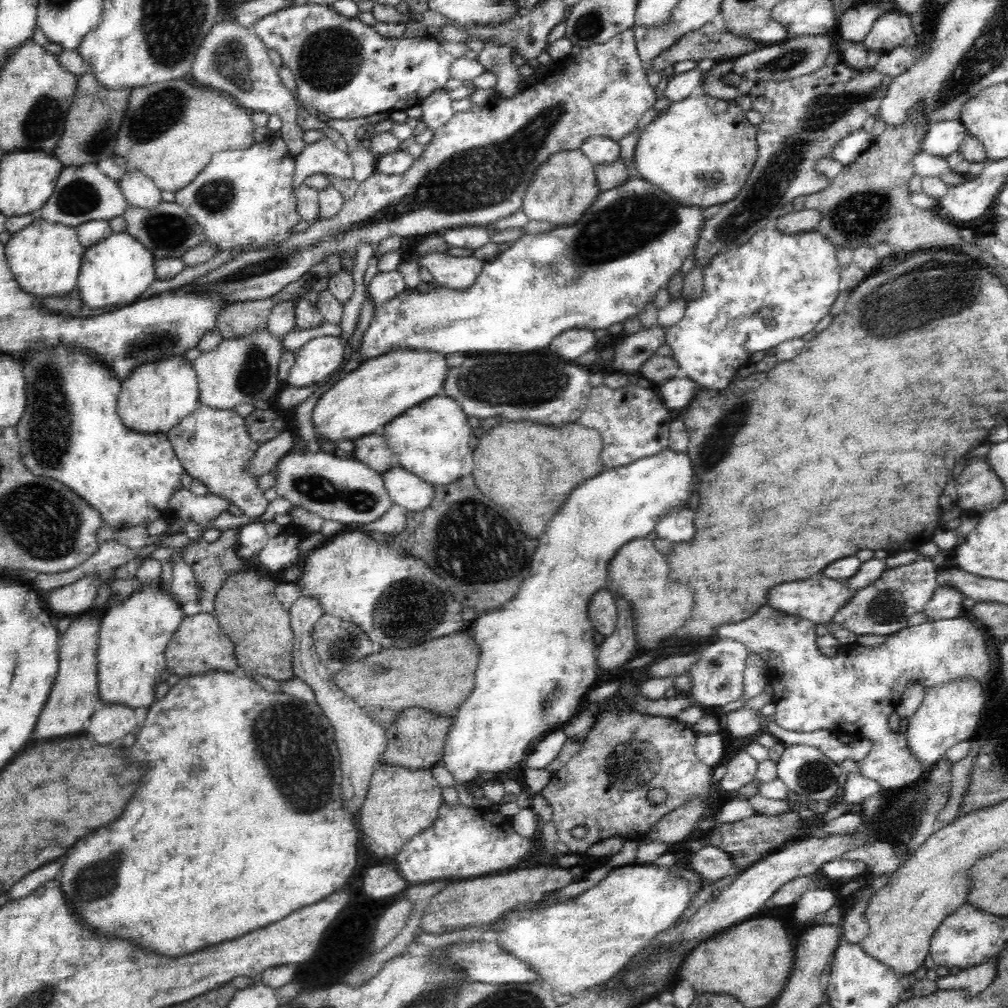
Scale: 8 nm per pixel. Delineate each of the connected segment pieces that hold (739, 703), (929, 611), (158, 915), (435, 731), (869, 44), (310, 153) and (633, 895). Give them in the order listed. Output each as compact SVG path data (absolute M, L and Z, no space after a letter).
M750 655L745 662L745 669L743 670L744 692L741 697L734 702L712 709L712 713L716 714L716 712L722 712L722 710L728 710L726 713L729 713L742 708L748 700L758 696L764 690L764 687L769 684L769 681L766 680L766 663L762 658Z
M942 586L936 589L932 598L924 606L923 612L927 614L928 621L948 620L959 617L962 614L962 592L954 587Z
M210 671L181 678L164 697L152 703L146 720L141 724L140 734L136 736L136 744L130 748L130 752L134 752L138 760L150 760L152 766L150 776L146 776L146 784L138 788L142 798L134 796L134 800L130 800L130 808L126 808L126 816L122 816L122 820L114 820L114 824L96 828L92 834L77 840L67 852L63 868L56 876L62 883L64 894L76 912L88 922L88 926L104 936L118 934L166 956L182 956L210 944L234 940L256 928L272 924L274 920L282 920L282 916L288 916L302 906L316 904L346 886L348 878L358 866L358 855L364 850L365 842L358 826L353 824L351 816L343 812L342 803L338 802L338 792L342 792L338 744L334 744L334 727L317 702L300 701L282 692L268 692L252 677L240 671Z
M410 705L395 714L394 724L383 726L388 736L387 748L380 757L379 764L390 764L395 767L408 768L411 771L432 770L433 766L444 756L444 748L455 718L452 713L424 712Z
M890 11L876 19L870 32L861 41L866 50L885 54L894 46L902 44L902 40L910 36L912 30L916 29L908 15Z
M328 138L307 144L299 155L295 155L293 188L304 182L312 174L330 174L342 180L350 180L354 174L354 163L348 153L339 150Z
M628 864L606 872L606 876L572 900L554 904L540 914L528 918L506 922L498 934L498 946L506 954L514 956L523 966L534 970L554 994L580 994L587 989L602 985L614 977L632 957L646 945L648 940L663 929L670 928L680 918L680 914L690 906L695 894L690 890L686 880L673 874L671 870L653 864Z

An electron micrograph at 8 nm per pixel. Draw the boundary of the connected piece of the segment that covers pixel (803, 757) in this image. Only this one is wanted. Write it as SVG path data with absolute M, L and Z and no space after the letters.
M786 745L786 750L777 763L777 778L782 780L792 792L796 792L808 800L831 801L837 799L841 792L838 788L840 775L841 767L812 746Z

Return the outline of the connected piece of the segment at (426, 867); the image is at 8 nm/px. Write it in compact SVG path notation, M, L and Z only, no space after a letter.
M460 802L454 806L443 803L437 819L424 832L418 832L408 840L392 863L412 884L464 880L522 866L528 861L526 856L532 850L532 843L532 839L514 831L511 817L501 814L496 808L477 809Z

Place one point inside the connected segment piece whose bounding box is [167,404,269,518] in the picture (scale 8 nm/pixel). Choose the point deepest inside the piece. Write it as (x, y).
(213, 444)

